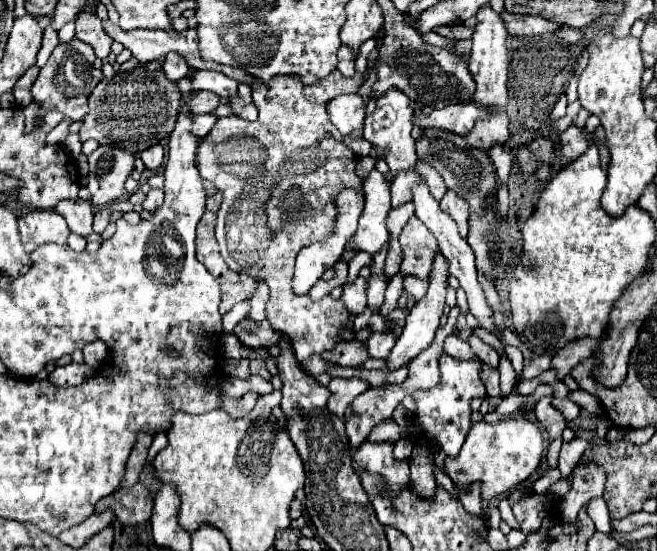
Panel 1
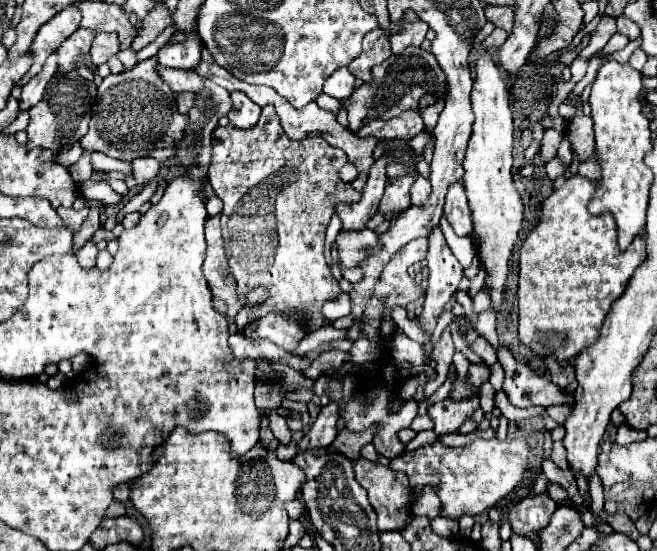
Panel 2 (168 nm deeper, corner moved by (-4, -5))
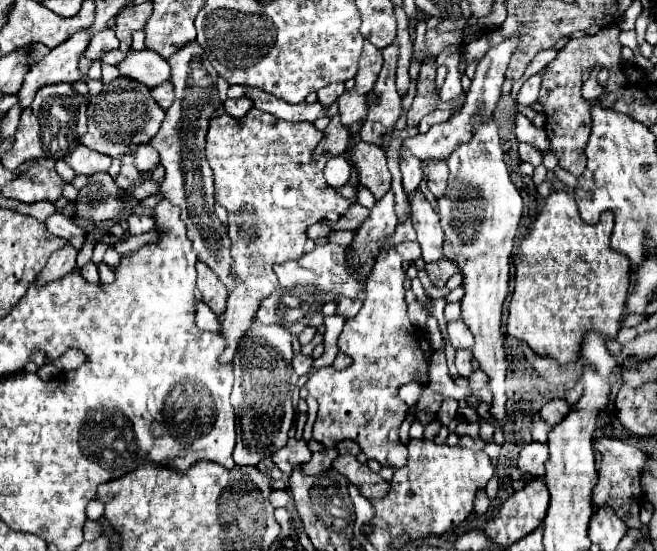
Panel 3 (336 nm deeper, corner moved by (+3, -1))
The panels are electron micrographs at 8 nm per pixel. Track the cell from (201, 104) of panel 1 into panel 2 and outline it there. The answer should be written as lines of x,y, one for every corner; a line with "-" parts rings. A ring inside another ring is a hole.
176,93
176,101
178,101
178,109
180,109
180,113
186,115
186,113
192,109
196,97
194,97
192,93

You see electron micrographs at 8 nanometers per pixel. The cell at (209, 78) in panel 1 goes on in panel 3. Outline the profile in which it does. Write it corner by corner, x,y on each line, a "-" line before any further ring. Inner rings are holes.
131,51
121,63
117,63
117,69
123,77
129,77
133,81
141,81
147,87
161,85
171,77
171,69
165,59
161,59
153,51

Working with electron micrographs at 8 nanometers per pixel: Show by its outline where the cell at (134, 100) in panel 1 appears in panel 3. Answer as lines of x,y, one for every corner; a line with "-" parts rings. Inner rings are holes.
119,77
113,83
105,85
103,91
89,99
89,129
81,137
81,143
97,153
109,155
109,157
121,157
125,153
125,147
131,143
149,143
161,127
161,121
165,117
165,111
151,99
149,87
135,83
131,79

